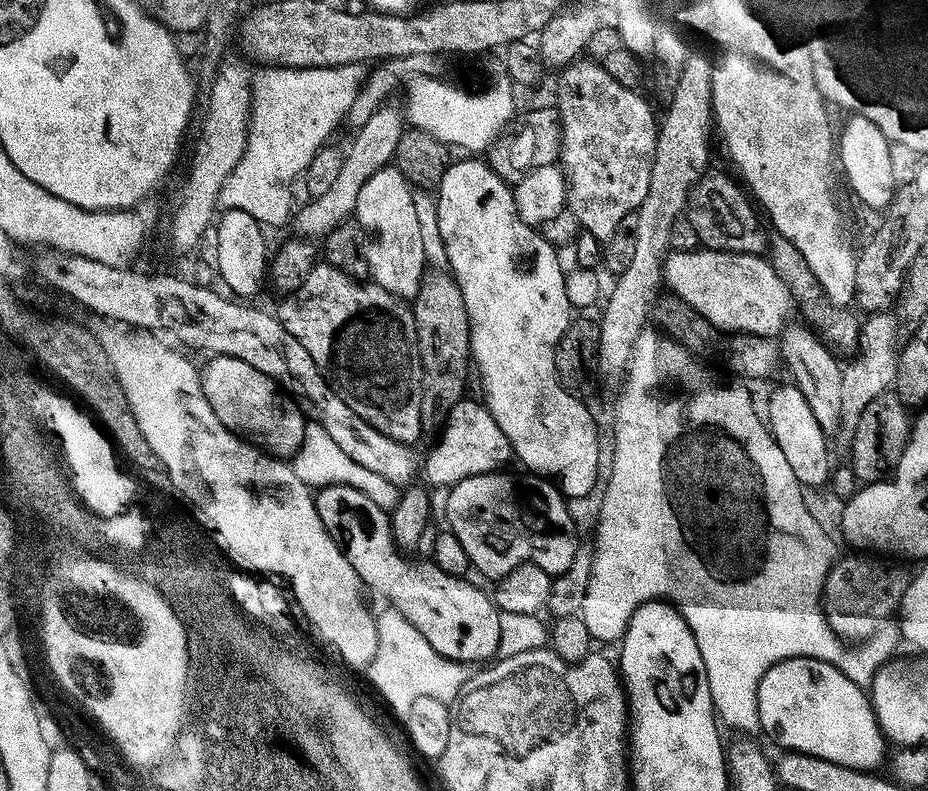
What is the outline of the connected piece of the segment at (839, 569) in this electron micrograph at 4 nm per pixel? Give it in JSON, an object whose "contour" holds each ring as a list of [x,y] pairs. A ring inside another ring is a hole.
{"contour":[[[852,554],[856,556],[848,556],[837,559],[832,565],[831,571],[828,572],[827,579],[824,580],[824,595],[822,597],[822,607],[825,616],[828,618],[828,624],[832,627],[833,632],[841,641],[863,642],[875,637],[881,631],[881,621],[876,621],[872,616],[888,616],[884,618],[892,618],[897,615],[901,602],[908,589],[909,573],[904,573],[899,568],[899,563],[888,562],[892,564],[883,564],[883,559],[869,558],[864,554]]]}

